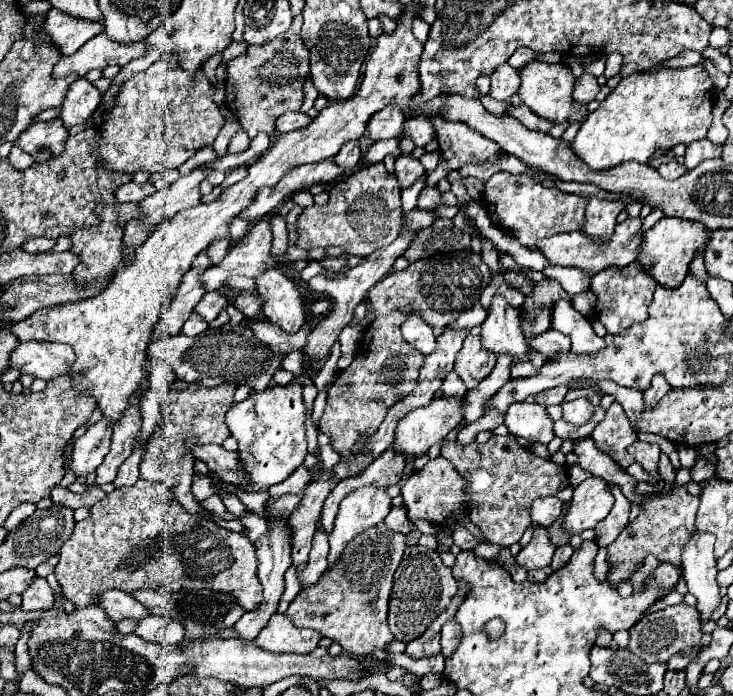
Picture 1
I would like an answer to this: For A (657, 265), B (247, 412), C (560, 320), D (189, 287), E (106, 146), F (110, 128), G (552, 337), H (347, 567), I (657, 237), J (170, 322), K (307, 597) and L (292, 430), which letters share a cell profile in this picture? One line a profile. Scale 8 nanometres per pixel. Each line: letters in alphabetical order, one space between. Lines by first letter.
A I
B L
C
D J
E F
G
H K

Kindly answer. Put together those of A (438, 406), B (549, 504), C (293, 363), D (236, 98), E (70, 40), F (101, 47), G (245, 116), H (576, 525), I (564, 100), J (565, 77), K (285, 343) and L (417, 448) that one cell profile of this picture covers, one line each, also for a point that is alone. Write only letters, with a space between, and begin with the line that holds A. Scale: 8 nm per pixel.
A L
B
C
D G
E
F
H
I J
K

